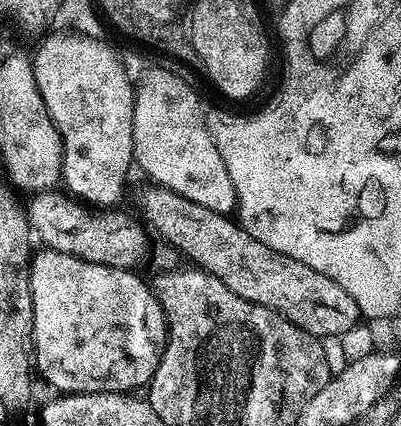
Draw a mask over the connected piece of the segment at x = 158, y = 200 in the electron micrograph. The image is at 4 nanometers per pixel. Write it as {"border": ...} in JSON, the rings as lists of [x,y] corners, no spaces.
{"border":[[[149,187],[141,209],[146,221],[183,256],[190,257],[196,268],[215,275],[235,295],[283,315],[313,337],[340,339],[362,320],[355,299],[335,279],[319,275],[315,267],[307,267],[307,263],[299,263],[291,255],[271,251],[267,243],[259,243],[243,224],[233,222],[232,216],[207,211],[207,207],[199,207],[199,203],[191,203],[191,199],[160,187]]]}

